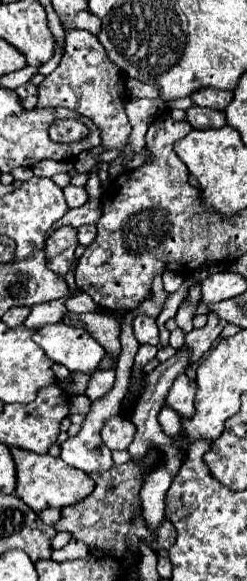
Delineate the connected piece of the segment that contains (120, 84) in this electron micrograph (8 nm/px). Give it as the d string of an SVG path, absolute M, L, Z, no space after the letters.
M65 30L65 52L59 66L45 76L39 84L39 102L37 108L69 108L81 116L87 116L101 130L101 148L121 150L127 144L131 134L131 124L125 114L127 88L123 72L107 58L97 36L91 36L83 30Z

